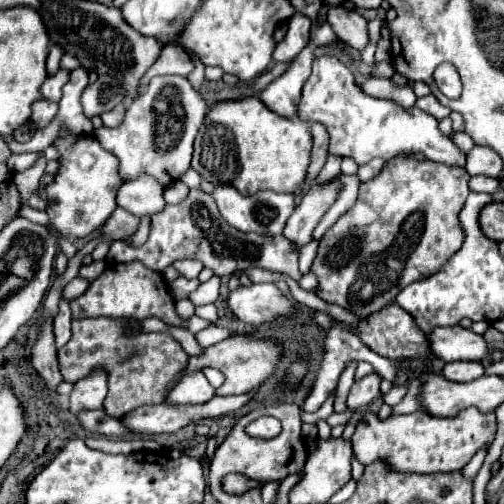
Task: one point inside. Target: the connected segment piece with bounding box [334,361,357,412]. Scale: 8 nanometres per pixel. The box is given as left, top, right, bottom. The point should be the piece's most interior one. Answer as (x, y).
(347, 378)

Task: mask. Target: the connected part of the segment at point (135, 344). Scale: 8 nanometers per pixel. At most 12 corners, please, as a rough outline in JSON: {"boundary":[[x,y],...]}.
{"boundary":[[132,320],[72,322],[66,382],[108,370],[114,418],[160,404],[188,354]]}

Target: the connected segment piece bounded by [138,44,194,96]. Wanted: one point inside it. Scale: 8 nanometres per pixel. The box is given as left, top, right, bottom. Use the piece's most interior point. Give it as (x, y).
(173, 60)

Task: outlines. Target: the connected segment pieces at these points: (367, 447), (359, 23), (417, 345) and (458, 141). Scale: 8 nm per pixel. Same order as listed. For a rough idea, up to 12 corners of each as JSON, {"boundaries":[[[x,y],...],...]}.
{"boundaries":[[[494,412],[364,414],[362,466],[454,472],[490,448]],[[328,6],[328,24],[348,46],[368,42],[366,18]],[[398,304],[356,324],[358,338],[390,360],[428,358],[430,348]],[[457,132],[452,137],[453,142],[468,153],[474,146],[472,138],[466,132]]]}

